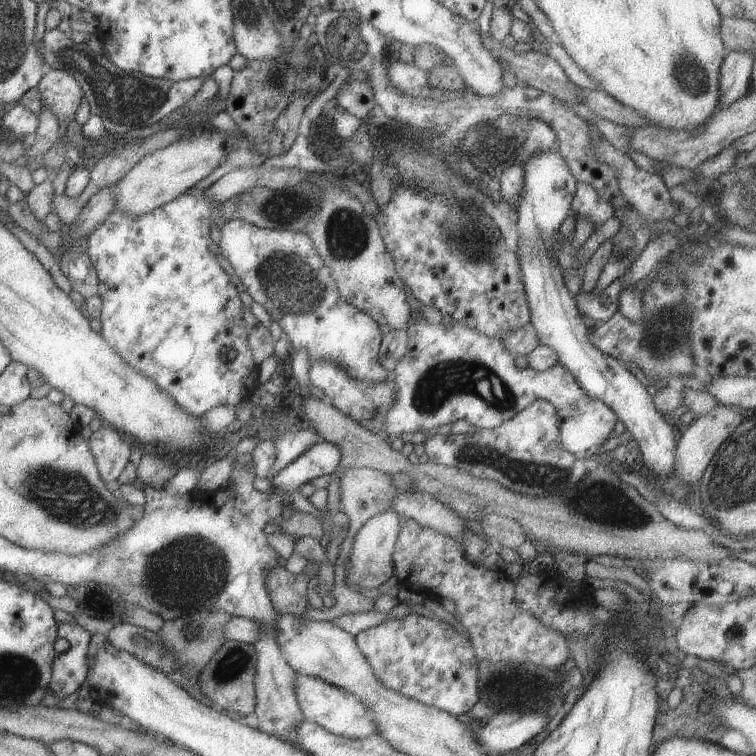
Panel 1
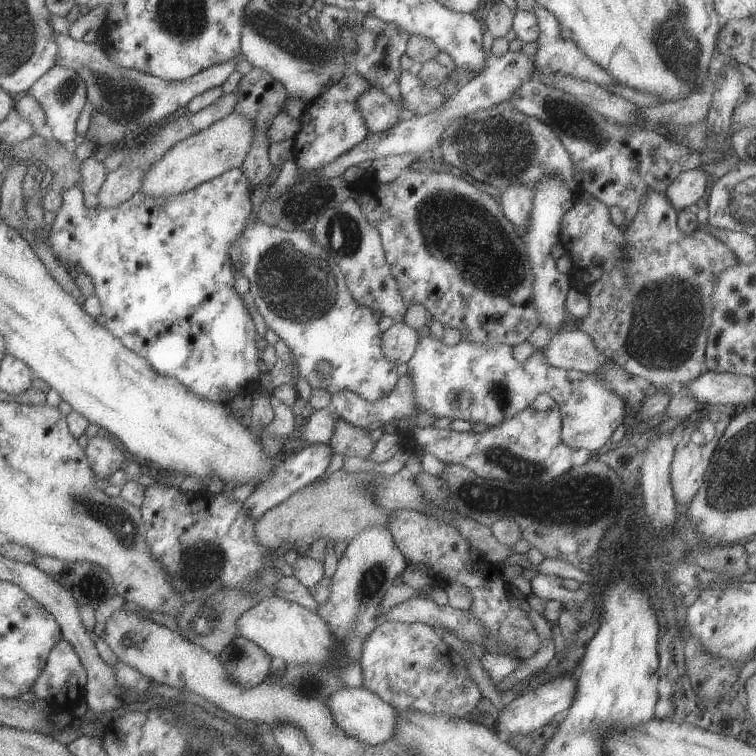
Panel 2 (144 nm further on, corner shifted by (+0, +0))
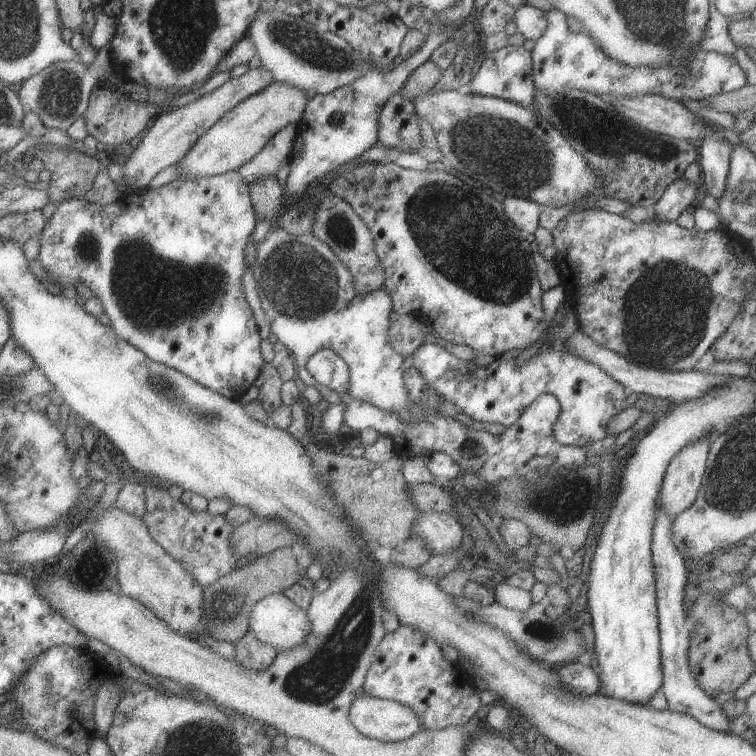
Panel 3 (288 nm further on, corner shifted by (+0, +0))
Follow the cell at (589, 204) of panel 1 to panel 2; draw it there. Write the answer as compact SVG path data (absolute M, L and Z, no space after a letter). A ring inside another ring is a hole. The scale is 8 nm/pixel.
M653 188L645 190L639 212L625 236L621 228L615 228L615 224L609 222L609 208L603 202L597 198L585 202L583 194L577 190L573 194L573 206L561 218L559 238L573 260L569 270L569 278L575 278L577 282L573 288L585 292L591 300L591 312L579 320L579 330L591 336L597 352L609 362L619 364L633 378L645 378L659 390L673 390L675 386L685 386L701 376L705 370L705 346L711 326L713 284L717 282L717 274L739 264L737 256L721 244L721 240L701 230L691 232L691 236L679 232L675 206L671 206L665 194L655 192Z

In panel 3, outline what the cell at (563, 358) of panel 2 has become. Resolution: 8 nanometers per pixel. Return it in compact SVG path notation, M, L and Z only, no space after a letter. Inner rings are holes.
M581 330L575 332L569 340L565 340L557 348L563 348L571 356L577 356L577 358L601 368L609 378L613 378L615 382L625 386L625 390L631 392L631 394L635 392L635 394L647 394L649 398L669 398L673 404L683 404L683 402L689 402L689 400L697 400L707 392L713 392L717 388L725 388L733 380L731 376L709 374L707 366L693 368L691 372L667 372L667 370L657 370L657 368L641 368L637 364L631 364L625 356L619 356L617 352L611 352L609 348L605 348L601 344L595 344L595 340L591 340Z

